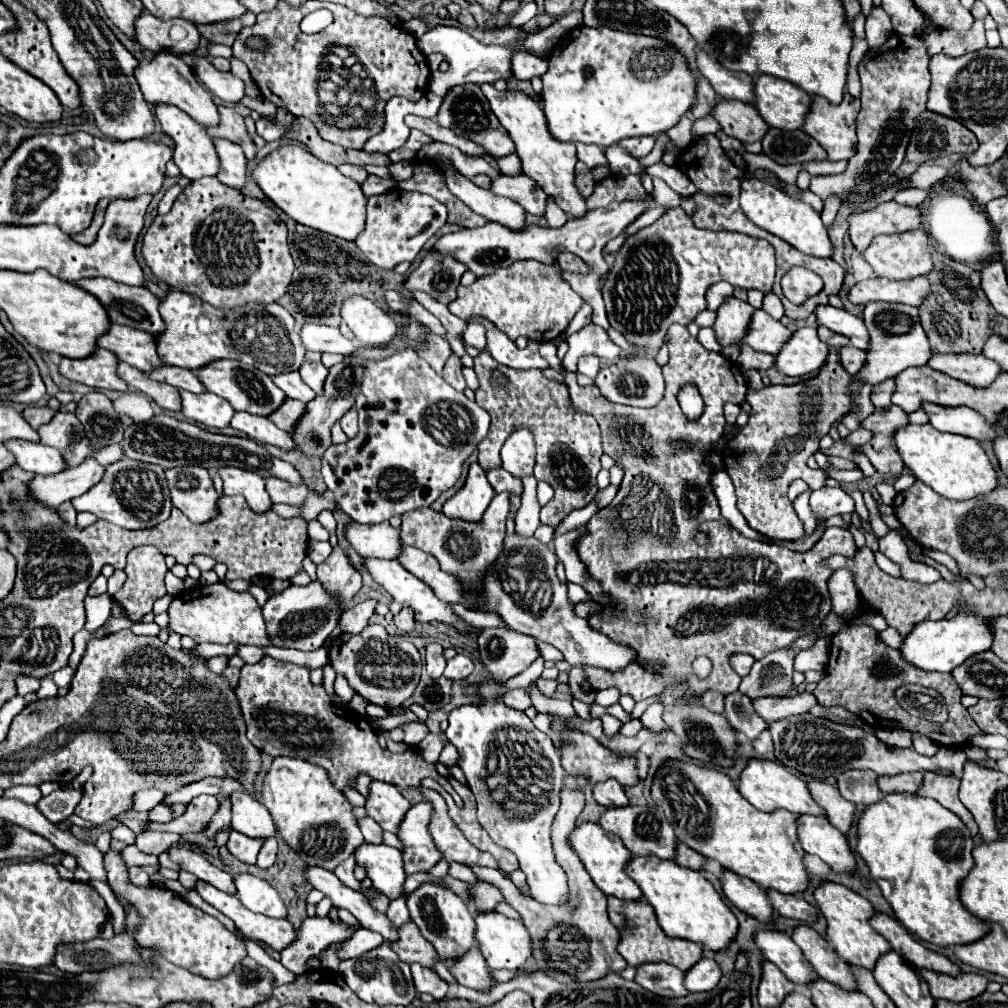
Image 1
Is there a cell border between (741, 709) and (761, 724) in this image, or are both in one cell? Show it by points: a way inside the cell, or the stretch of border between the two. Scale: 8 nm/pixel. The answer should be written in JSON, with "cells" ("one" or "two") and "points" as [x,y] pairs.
{"cells":"one","points":[[751,716]]}

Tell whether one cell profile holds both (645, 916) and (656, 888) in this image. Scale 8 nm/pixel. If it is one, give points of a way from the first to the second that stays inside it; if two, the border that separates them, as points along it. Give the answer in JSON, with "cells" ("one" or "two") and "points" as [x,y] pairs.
{"cells":"two","points":[[643,899],[646,899],[651,904],[651,907],[654,907],[658,924],[666,933],[666,936],[701,944],[703,949]]}

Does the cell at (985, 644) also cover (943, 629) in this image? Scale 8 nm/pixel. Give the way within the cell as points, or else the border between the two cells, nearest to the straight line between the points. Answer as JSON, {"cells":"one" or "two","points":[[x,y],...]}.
{"cells":"one","points":[[963,642]]}

